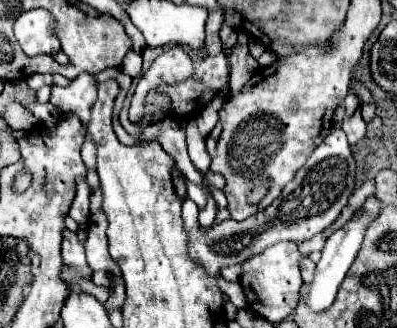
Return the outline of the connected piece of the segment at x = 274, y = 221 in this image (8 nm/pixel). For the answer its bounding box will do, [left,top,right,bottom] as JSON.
[183,130,355,308]

